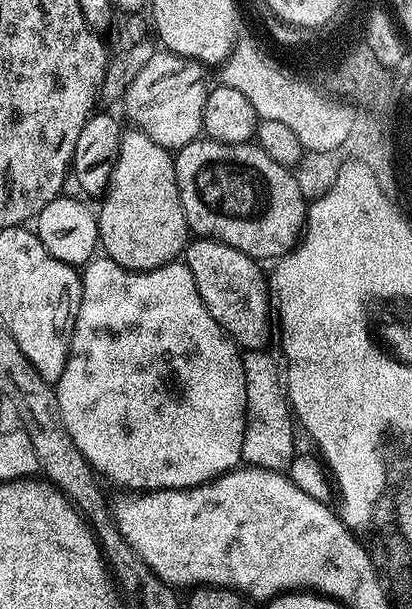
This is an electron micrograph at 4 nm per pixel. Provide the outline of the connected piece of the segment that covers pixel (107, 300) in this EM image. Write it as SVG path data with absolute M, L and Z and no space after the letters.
M96 256L82 267L81 277L83 279L83 291L81 292L81 304L77 308L77 316L75 317L75 331L73 332L73 340L71 341L71 351L67 357L65 364L65 372L61 372L59 381L55 386L55 395L59 401L61 408L61 420L65 424L65 428L69 432L69 436L73 440L73 444L77 444L77 448L85 455L87 461L90 462L98 471L105 470L109 477L117 482L121 482L122 487L128 488L133 492L146 492L149 490L188 490L194 486L200 486L206 482L212 482L214 478L218 478L220 474L225 474L229 470L236 469L240 465L242 456L242 438L243 429L246 426L246 392L245 392L245 376L242 370L241 350L235 345L226 332L221 328L221 324L217 324L217 320L213 320L213 316L209 316L209 308L205 308L205 304L201 300L201 296L197 292L197 280L193 280L193 272L187 267L186 261L176 260L165 264L156 270L145 270L138 272L135 270L126 270L121 268L121 264L117 264L106 256Z

